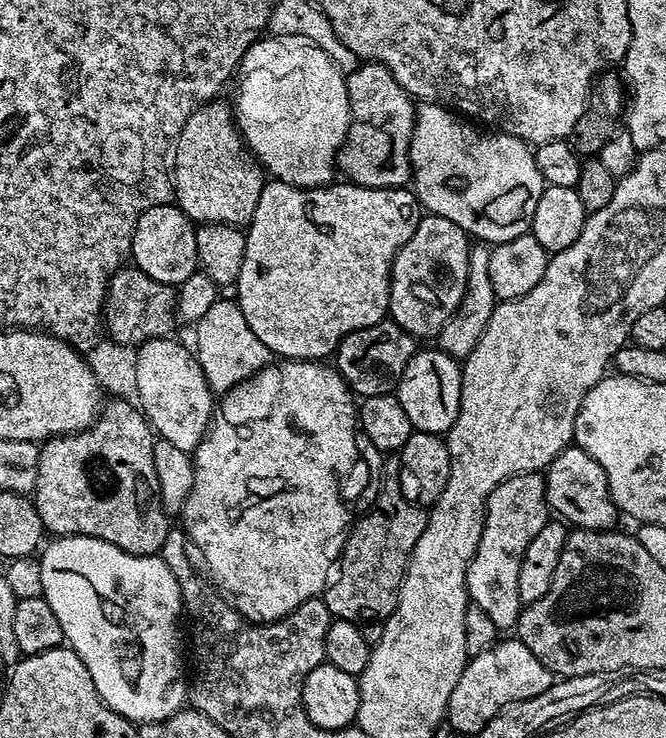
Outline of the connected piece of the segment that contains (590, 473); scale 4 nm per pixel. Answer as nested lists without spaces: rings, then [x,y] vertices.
[[[569,446],[557,454],[543,473],[544,499],[549,509],[572,528],[612,530],[617,527],[618,509],[606,482],[606,470],[586,454],[586,450]]]

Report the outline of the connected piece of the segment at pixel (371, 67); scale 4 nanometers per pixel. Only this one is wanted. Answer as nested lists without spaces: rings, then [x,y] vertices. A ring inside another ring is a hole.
[[[371,62],[361,63],[353,72],[347,73],[349,110],[351,124],[336,155],[336,168],[342,173],[345,181],[363,188],[403,188],[411,181],[412,163],[410,162],[410,138],[416,121],[417,105],[404,87],[386,70],[384,64]]]

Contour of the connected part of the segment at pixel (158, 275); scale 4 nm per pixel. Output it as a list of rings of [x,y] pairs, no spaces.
[[[175,203],[150,206],[138,218],[132,234],[131,263],[154,282],[179,286],[198,270],[197,225]]]

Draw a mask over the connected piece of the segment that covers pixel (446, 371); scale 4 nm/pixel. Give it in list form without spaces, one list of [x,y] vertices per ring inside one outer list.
[[[431,346],[425,352],[424,349],[418,350],[410,362],[406,362],[406,370],[402,370],[400,385],[394,394],[398,402],[402,402],[402,410],[406,410],[415,431],[446,434],[454,426],[462,398],[461,367],[459,359],[436,346]]]

